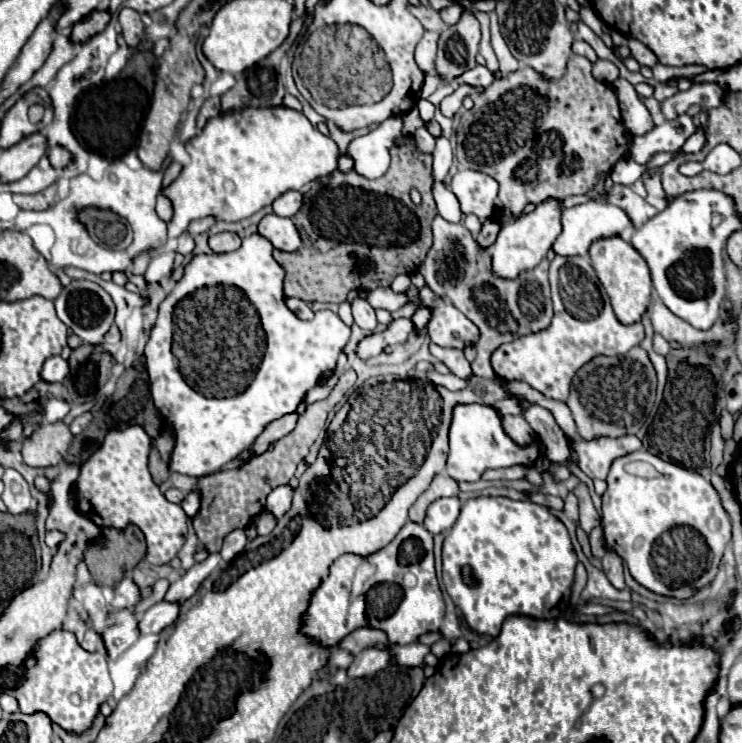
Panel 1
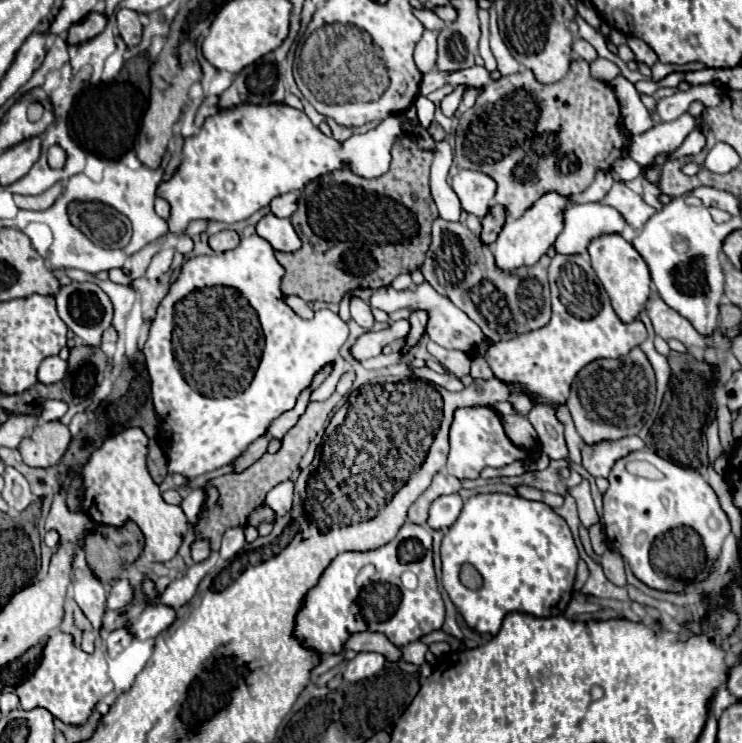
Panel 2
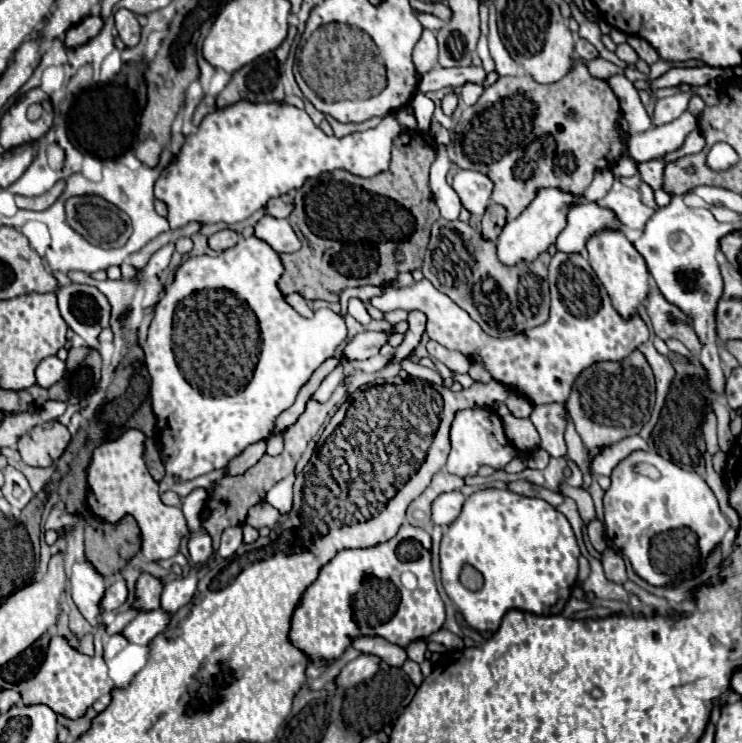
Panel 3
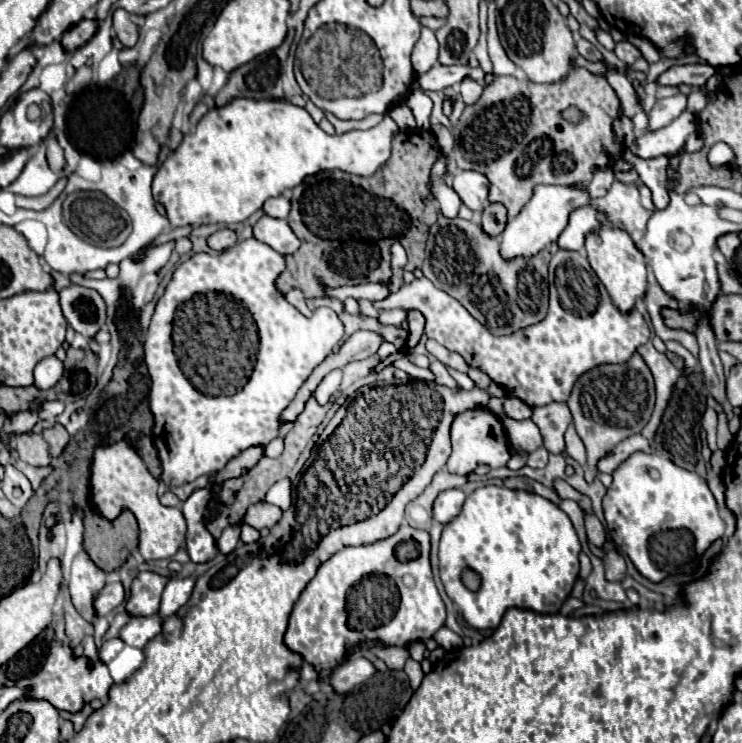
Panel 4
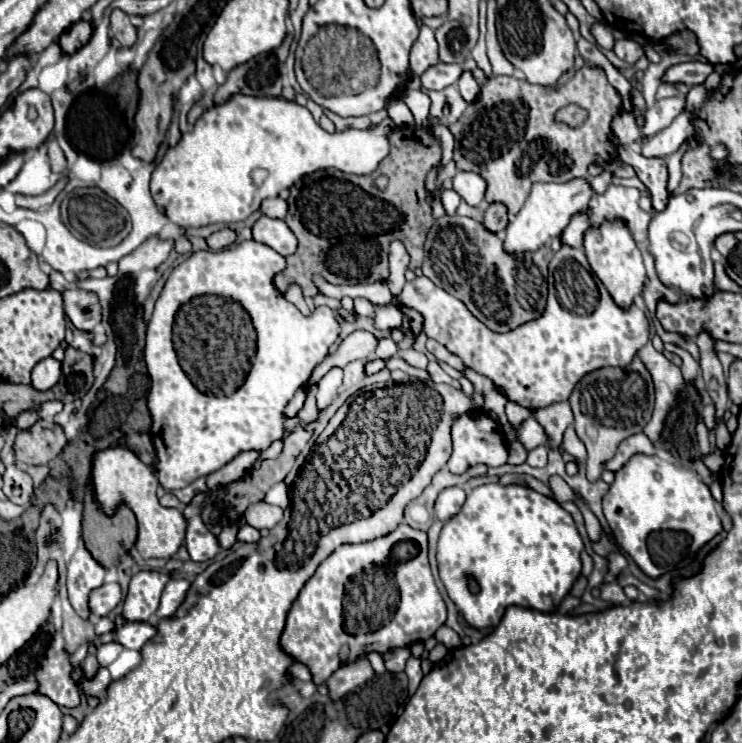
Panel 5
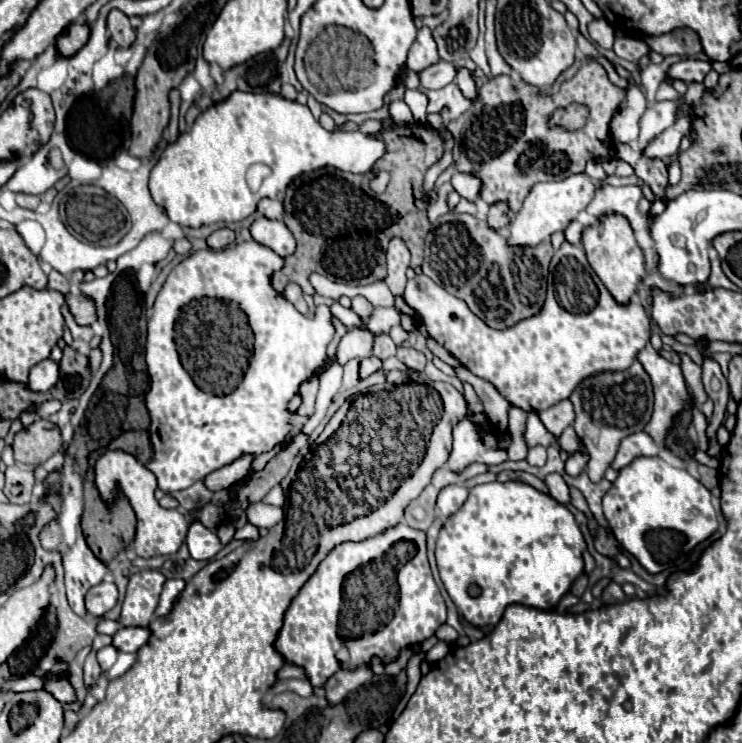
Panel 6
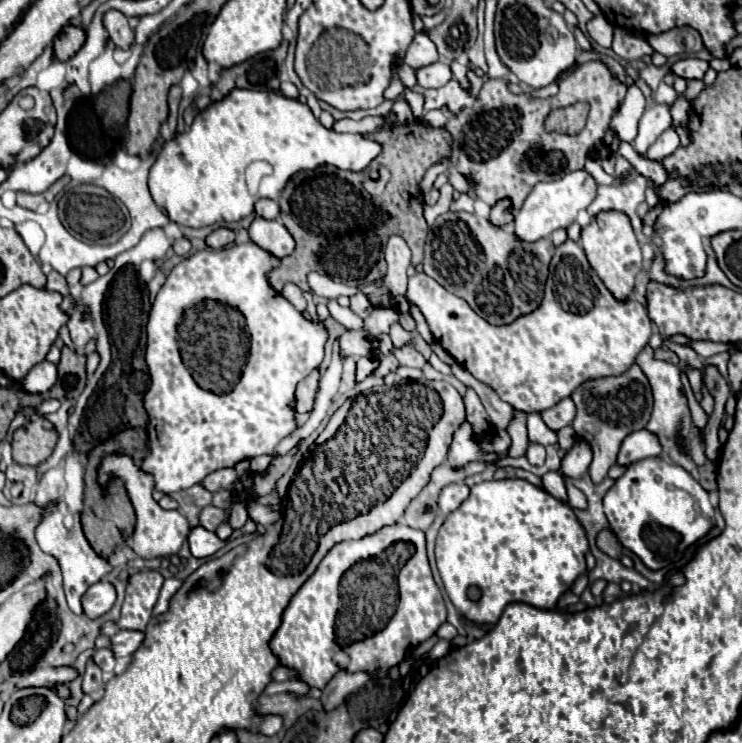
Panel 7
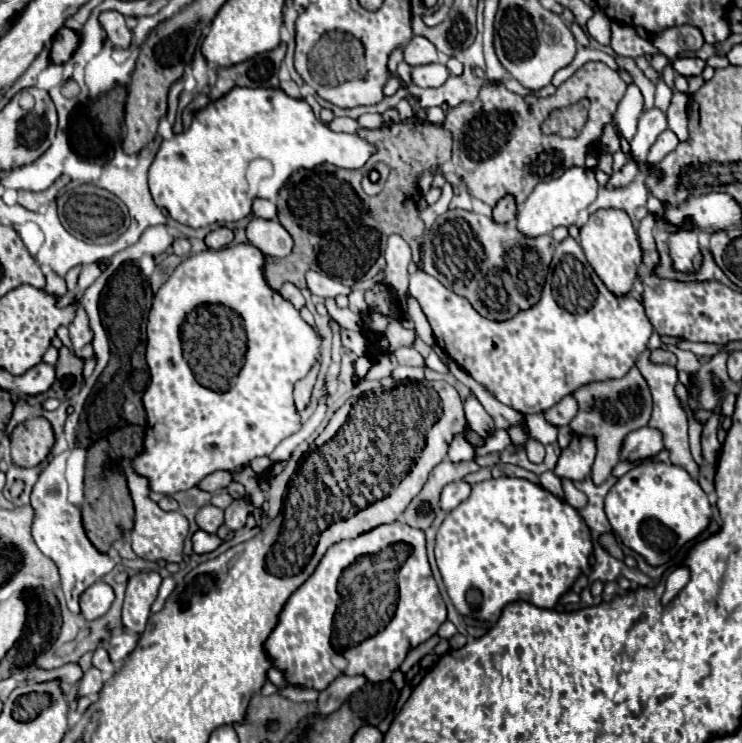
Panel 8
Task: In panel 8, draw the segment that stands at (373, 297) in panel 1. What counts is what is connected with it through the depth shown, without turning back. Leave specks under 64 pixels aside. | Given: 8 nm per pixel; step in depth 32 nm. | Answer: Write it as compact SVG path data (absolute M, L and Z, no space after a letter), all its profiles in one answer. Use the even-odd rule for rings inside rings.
M566 238L556 246L540 302L530 310L516 314L512 320L492 322L482 318L466 298L446 290L436 278L422 270L410 276L408 296L418 300L432 326L436 344L476 382L486 386L500 402L508 404L520 414L540 414L588 382L622 378L646 350L652 334L652 324L642 302L634 300L632 296L616 298L594 274L582 246L572 238Z

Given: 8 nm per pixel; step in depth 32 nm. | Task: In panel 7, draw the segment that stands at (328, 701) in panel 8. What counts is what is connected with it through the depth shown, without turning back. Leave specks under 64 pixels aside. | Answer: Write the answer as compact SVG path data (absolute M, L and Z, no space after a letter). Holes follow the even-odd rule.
M340 670L328 684L326 688L322 690L322 702L324 702L324 708L326 710L332 710L336 708L338 704L344 702L344 698L358 690L360 686L364 686L366 682L370 680L370 674L368 672L346 672L346 670Z

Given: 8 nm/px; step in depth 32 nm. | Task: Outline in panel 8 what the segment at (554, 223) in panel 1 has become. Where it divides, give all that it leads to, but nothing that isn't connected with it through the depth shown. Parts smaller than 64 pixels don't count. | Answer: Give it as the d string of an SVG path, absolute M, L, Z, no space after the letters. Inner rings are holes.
M570 168L556 180L540 182L524 202L522 210L516 214L516 228L522 236L544 236L550 234L558 226L570 226L576 224L580 210L586 210L594 200L598 192L598 182L594 178L592 170L586 168Z

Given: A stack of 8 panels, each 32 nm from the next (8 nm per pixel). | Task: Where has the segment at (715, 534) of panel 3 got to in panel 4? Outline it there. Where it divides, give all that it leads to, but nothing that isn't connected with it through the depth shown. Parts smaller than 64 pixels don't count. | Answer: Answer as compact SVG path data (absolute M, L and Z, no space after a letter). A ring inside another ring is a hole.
M634 452L628 460L624 460L624 464L620 464L620 468L616 468L616 472L612 472L612 486L604 496L604 516L608 538L632 560L636 570L654 584L666 580L670 576L670 568L678 568L696 554L704 554L712 542L724 536L726 530L726 524L718 514L716 498L702 476L688 472L658 454L646 452Z

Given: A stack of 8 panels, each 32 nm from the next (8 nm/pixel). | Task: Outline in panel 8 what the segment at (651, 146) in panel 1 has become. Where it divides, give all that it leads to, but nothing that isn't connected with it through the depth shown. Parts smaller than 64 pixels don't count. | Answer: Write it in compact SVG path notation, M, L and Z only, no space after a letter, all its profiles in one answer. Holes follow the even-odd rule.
M664 130L664 132L658 136L658 140L652 144L652 148L650 148L650 152L648 152L648 162L650 162L650 164L660 164L660 160L662 160L666 154L674 152L678 144L680 144L678 136L676 136L672 130Z

